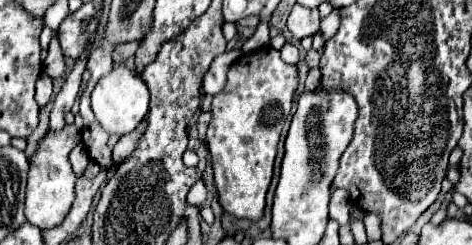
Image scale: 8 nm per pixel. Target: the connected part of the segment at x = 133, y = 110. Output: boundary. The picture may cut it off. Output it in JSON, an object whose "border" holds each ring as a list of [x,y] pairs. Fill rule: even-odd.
{"border":[[[119,65],[109,75],[99,79],[91,95],[91,107],[103,131],[107,131],[109,135],[127,135],[141,123],[141,119],[149,111],[149,89],[131,69]]]}

